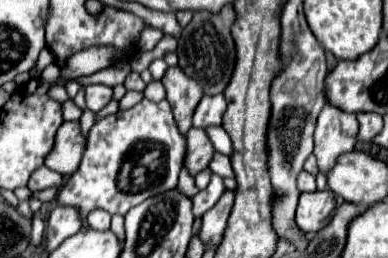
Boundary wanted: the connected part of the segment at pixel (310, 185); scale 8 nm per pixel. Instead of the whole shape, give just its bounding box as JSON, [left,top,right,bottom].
[298,170,316,192]

